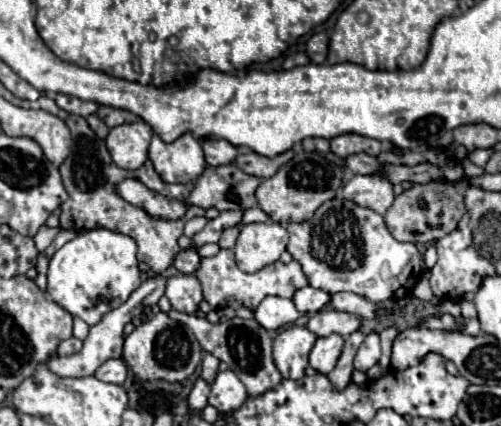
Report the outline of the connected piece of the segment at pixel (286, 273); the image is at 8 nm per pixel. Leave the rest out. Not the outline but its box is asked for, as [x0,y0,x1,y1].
[194,249,308,309]

